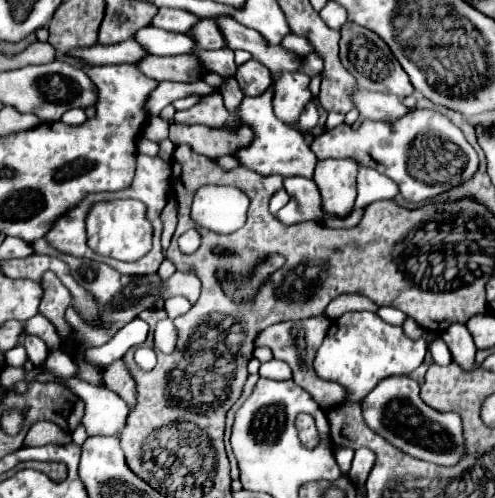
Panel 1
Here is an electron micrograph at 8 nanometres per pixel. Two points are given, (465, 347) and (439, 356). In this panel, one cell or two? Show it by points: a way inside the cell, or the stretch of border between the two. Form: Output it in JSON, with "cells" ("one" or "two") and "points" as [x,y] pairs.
{"cells":"two","points":[[441,335],[442,339],[444,339],[445,341],[445,344],[447,344],[447,348],[449,348],[449,350],[451,351],[453,357],[452,362]]}

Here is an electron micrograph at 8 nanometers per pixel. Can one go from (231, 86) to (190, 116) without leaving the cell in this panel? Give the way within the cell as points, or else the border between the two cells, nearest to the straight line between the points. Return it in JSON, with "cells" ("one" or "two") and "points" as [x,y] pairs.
{"cells":"two","points":[[219,90],[219,92],[222,93],[224,107],[228,110],[230,116]]}

